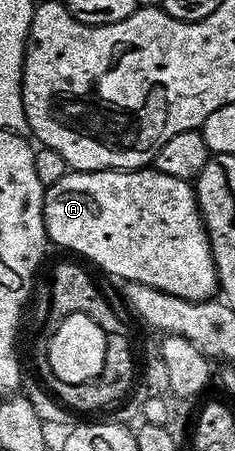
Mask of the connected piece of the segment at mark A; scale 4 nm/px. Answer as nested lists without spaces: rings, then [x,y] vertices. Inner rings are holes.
[[[111,170],[108,172],[75,172],[67,171],[60,182],[45,189],[42,197],[42,213],[46,227],[46,239],[51,245],[59,244],[70,252],[75,252],[83,261],[91,260],[98,268],[103,268],[110,276],[119,276],[122,282],[152,286],[164,294],[172,294],[176,298],[185,300],[209,300],[219,291],[218,271],[214,265],[214,255],[210,249],[210,235],[206,232],[206,224],[202,221],[202,212],[198,209],[196,188],[189,180],[172,178],[163,172],[153,170]]]

